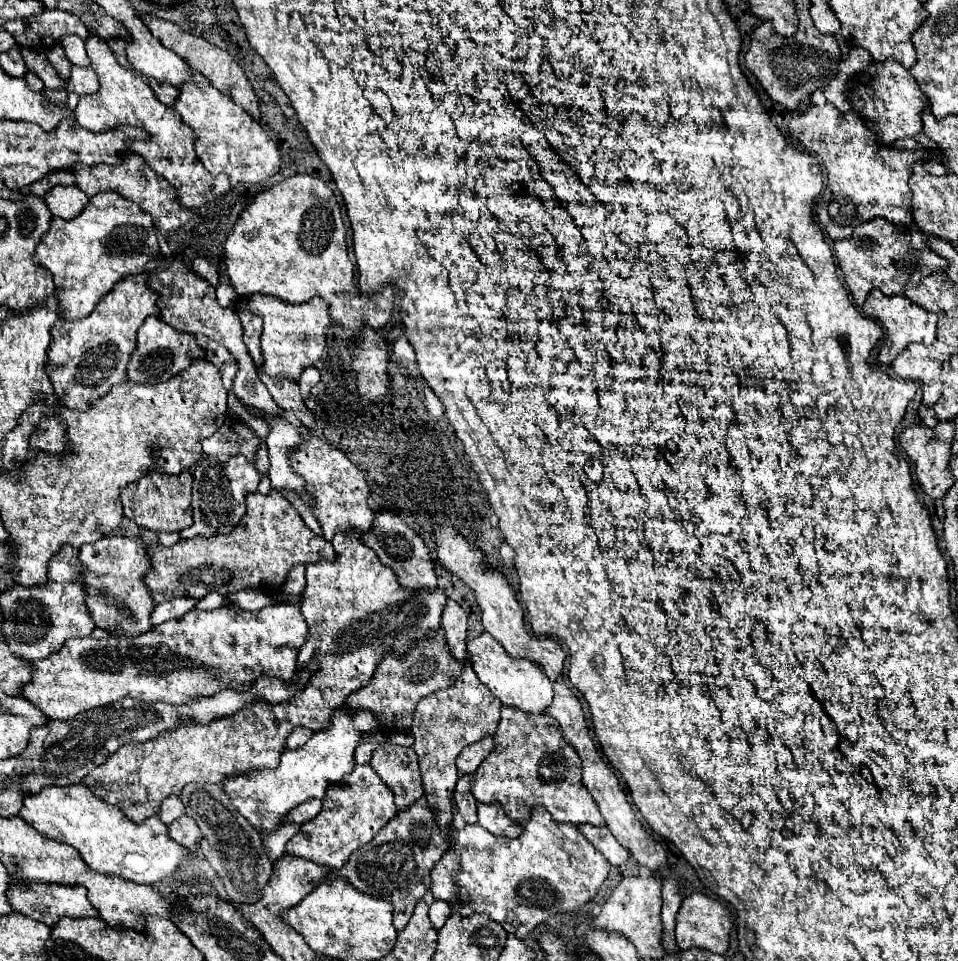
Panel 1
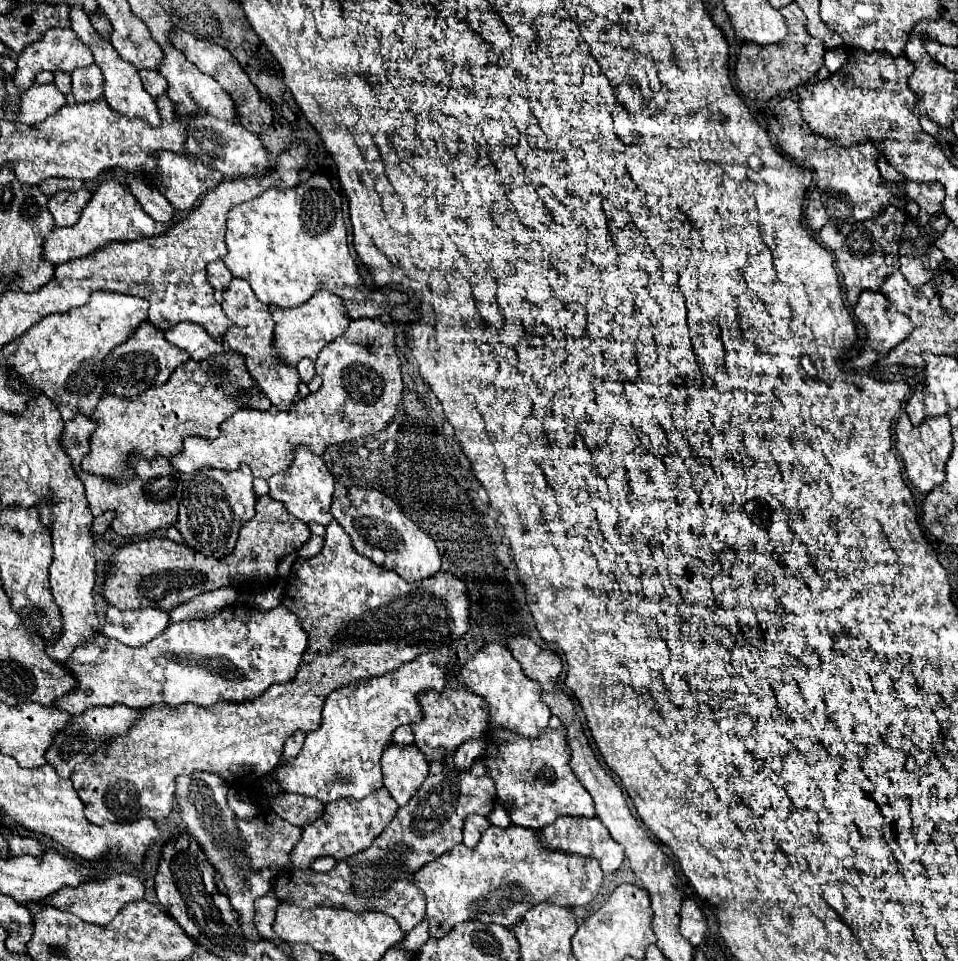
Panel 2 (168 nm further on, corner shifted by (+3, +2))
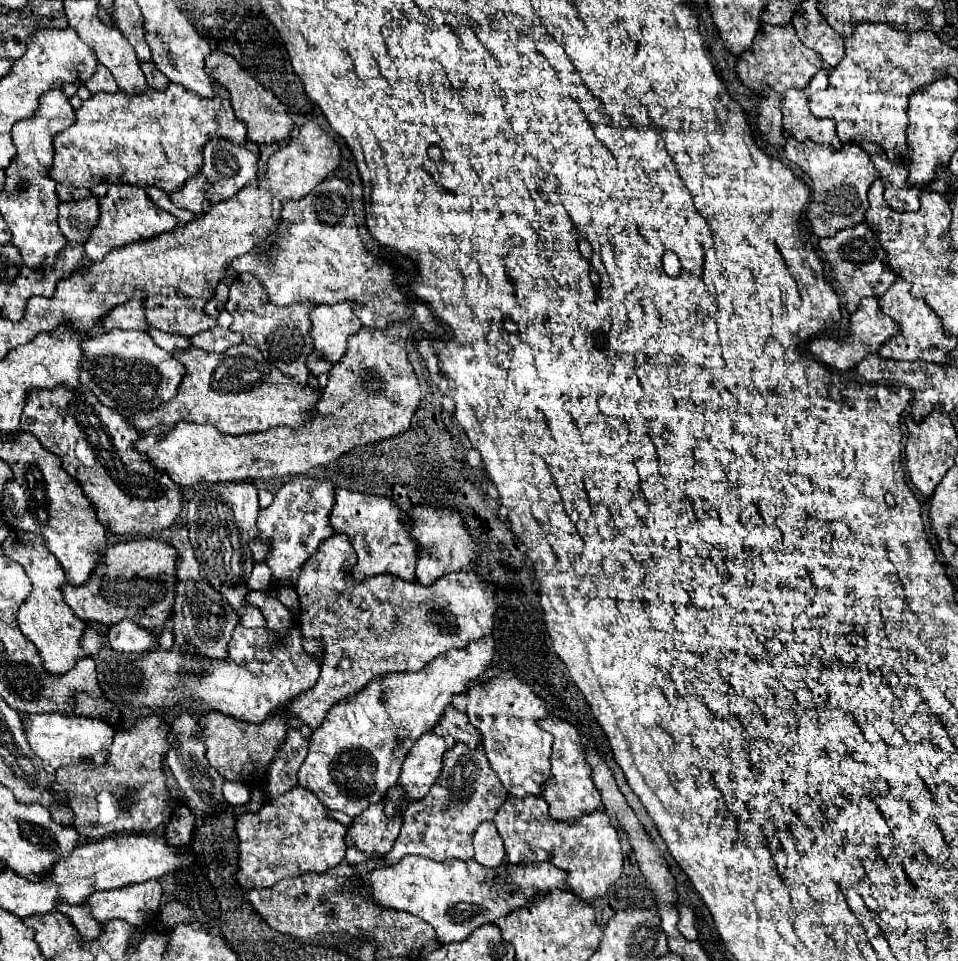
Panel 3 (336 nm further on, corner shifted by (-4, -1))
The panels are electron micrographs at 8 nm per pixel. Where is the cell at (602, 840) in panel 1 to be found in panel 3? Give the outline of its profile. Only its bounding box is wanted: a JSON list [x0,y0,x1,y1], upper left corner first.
[494,798,624,902]

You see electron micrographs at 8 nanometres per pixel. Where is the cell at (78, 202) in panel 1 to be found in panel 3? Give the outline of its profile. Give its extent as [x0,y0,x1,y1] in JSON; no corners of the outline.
[58,196,100,244]

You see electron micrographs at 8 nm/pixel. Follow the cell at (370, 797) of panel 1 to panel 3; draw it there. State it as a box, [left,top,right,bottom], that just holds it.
[346,802,402,854]

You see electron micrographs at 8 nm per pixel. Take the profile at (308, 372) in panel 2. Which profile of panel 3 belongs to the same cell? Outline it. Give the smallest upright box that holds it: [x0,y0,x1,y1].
[308,350,332,376]

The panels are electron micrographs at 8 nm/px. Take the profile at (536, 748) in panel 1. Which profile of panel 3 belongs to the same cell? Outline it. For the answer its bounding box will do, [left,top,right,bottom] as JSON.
[540,716,602,820]

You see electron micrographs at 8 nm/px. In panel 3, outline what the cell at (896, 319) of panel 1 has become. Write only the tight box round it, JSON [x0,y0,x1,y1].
[808,298,896,370]

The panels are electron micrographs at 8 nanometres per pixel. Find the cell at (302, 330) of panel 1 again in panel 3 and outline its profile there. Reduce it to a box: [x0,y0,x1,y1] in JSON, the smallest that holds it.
[310,302,362,362]

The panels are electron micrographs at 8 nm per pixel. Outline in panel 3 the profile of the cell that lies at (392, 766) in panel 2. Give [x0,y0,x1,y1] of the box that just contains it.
[400,732,446,800]

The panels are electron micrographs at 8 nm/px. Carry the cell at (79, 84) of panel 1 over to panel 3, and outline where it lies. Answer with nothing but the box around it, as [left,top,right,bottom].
[86,64,118,94]

